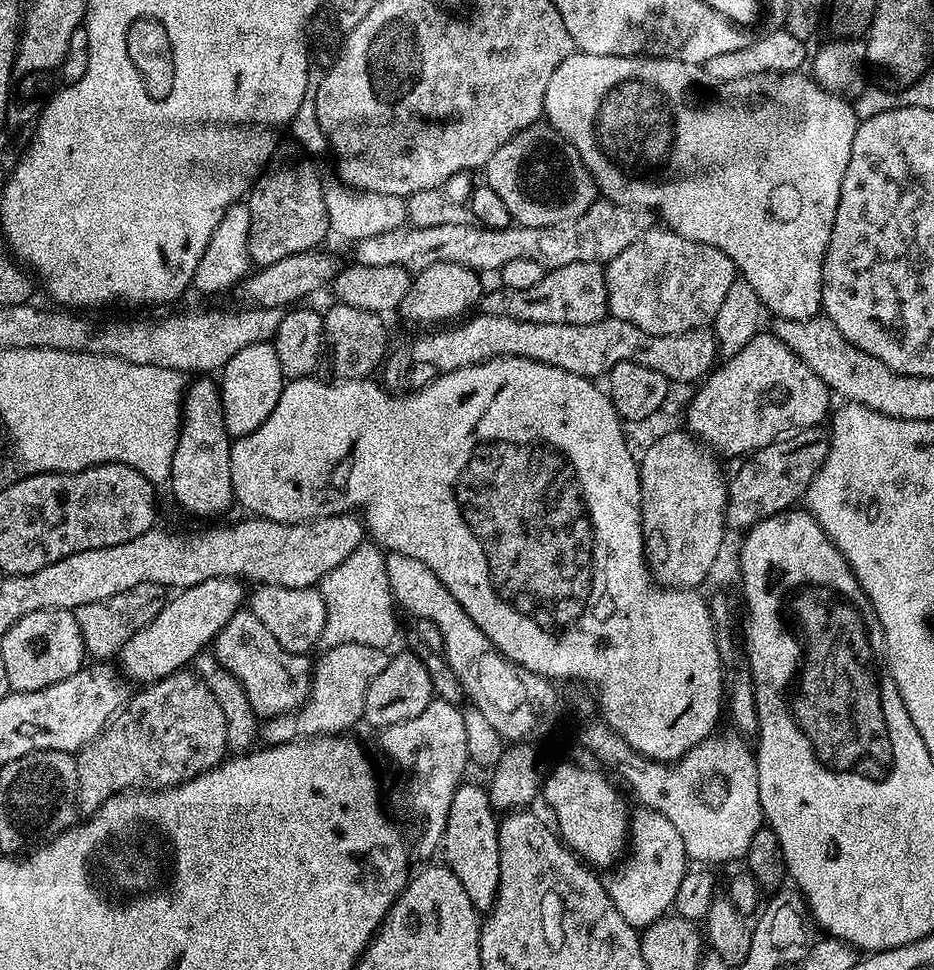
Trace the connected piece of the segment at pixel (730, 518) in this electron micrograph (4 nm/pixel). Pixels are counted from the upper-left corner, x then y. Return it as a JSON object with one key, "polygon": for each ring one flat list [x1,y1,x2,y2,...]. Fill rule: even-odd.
{"polygon":[[823,427,802,428,745,455,727,477,728,506,724,511,727,527,747,530,766,518,795,509,796,503,807,497,810,482,814,482,818,470,822,470,829,443,829,433]]}

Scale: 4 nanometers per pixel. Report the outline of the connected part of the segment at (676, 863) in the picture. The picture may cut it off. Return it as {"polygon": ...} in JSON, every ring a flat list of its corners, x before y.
{"polygon":[[652,808,637,809,630,816,626,855,611,869,612,877,607,877,606,887,614,906,618,906,618,914,622,914,632,928,643,930,675,905,678,886,682,886,690,861,682,846,682,834,674,830,670,818]]}

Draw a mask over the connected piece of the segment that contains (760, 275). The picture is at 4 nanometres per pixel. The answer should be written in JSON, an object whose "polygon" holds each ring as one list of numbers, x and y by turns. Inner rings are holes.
{"polygon":[[575,51,570,58,566,58,566,62,562,62,562,66,558,66,558,70,554,70,554,74,550,78,550,86,546,86,546,98,544,99,544,116,547,123,553,128,558,129,574,146,574,150,578,150,578,154,582,158,584,165,590,170,590,174,594,178,597,189,607,199,613,200,616,204,627,204,633,209,642,210,642,208,657,208,665,225,671,228,673,232,682,234,686,238,690,238,694,242,702,242,706,246,714,246,720,248,722,254,726,254,734,262,737,273,748,284,754,286,754,290,758,290,758,294,762,298,765,309,769,313,773,312,773,317,782,320,805,320,811,316,821,315,822,309,822,270,824,269,824,255,826,254,826,246,830,240,830,230,834,226,834,218,838,210,838,198,842,190,842,178,846,174,846,166,850,162,850,146,854,146,854,134,856,133,857,118,855,107,848,103,843,97,835,96,833,92,826,91,820,87,811,75,805,74,803,71,798,72,771,72,770,74,762,74,754,78,738,78,734,82,722,82,717,84,715,80,706,75,703,67,699,64,687,64,686,62,678,62,670,58,662,58,661,56,599,56,598,54,586,54,582,51]]}

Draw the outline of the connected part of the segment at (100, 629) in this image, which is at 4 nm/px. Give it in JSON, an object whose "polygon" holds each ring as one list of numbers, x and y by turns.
{"polygon":[[143,584,134,586,122,594,114,594,108,600,86,602,86,606,75,608,76,622,85,653,100,662,115,657,121,646,130,638,134,638,136,631,149,624,160,612,162,607,160,592,162,593,162,588,159,584]]}

